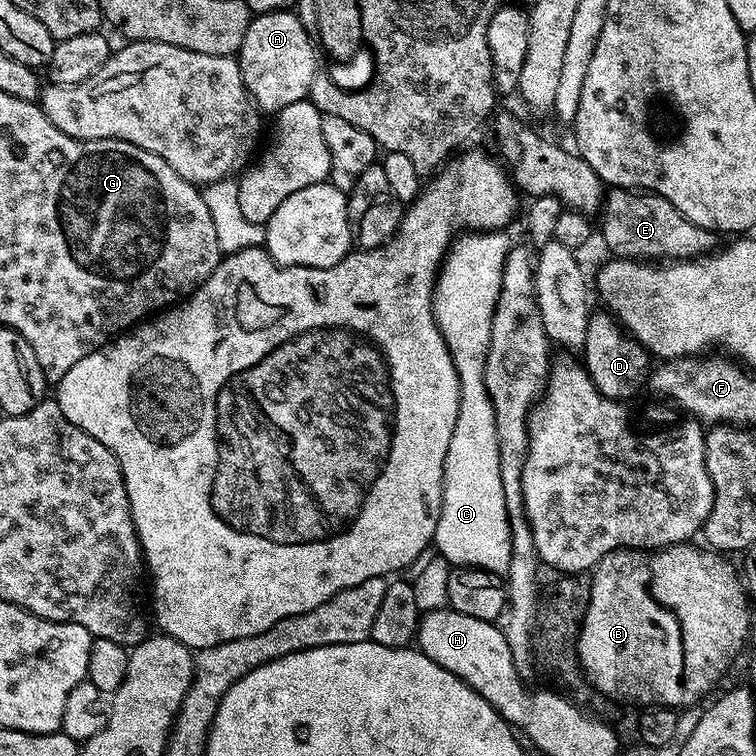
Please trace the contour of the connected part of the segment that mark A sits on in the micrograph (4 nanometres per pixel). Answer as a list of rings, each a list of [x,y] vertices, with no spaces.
[[[295,11],[253,15],[246,38],[242,38],[238,59],[246,90],[261,113],[275,114],[290,106],[290,102],[309,99],[318,71],[318,49]]]

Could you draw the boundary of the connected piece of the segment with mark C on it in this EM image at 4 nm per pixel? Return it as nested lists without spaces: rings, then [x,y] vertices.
[[[472,230],[467,234],[457,235],[452,241],[451,251],[444,257],[444,262],[440,266],[436,287],[432,289],[432,313],[438,330],[446,342],[450,358],[454,362],[454,370],[458,374],[460,401],[458,422],[454,422],[454,434],[450,438],[450,450],[446,450],[444,463],[444,493],[434,541],[435,551],[439,554],[436,554],[419,577],[410,583],[413,600],[411,603],[415,611],[420,614],[433,612],[447,605],[446,582],[450,565],[481,568],[497,574],[507,573],[510,566],[512,543],[510,522],[506,514],[506,494],[502,494],[502,470],[498,466],[498,430],[494,426],[494,406],[490,402],[490,394],[486,392],[486,356],[490,350],[492,315],[502,286],[504,259],[506,254],[510,254],[514,243],[513,237],[508,237],[508,234],[504,230],[495,232]]]

